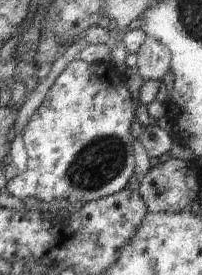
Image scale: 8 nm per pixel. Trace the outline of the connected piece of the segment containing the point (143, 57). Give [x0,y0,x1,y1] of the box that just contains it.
[137,36,171,81]

